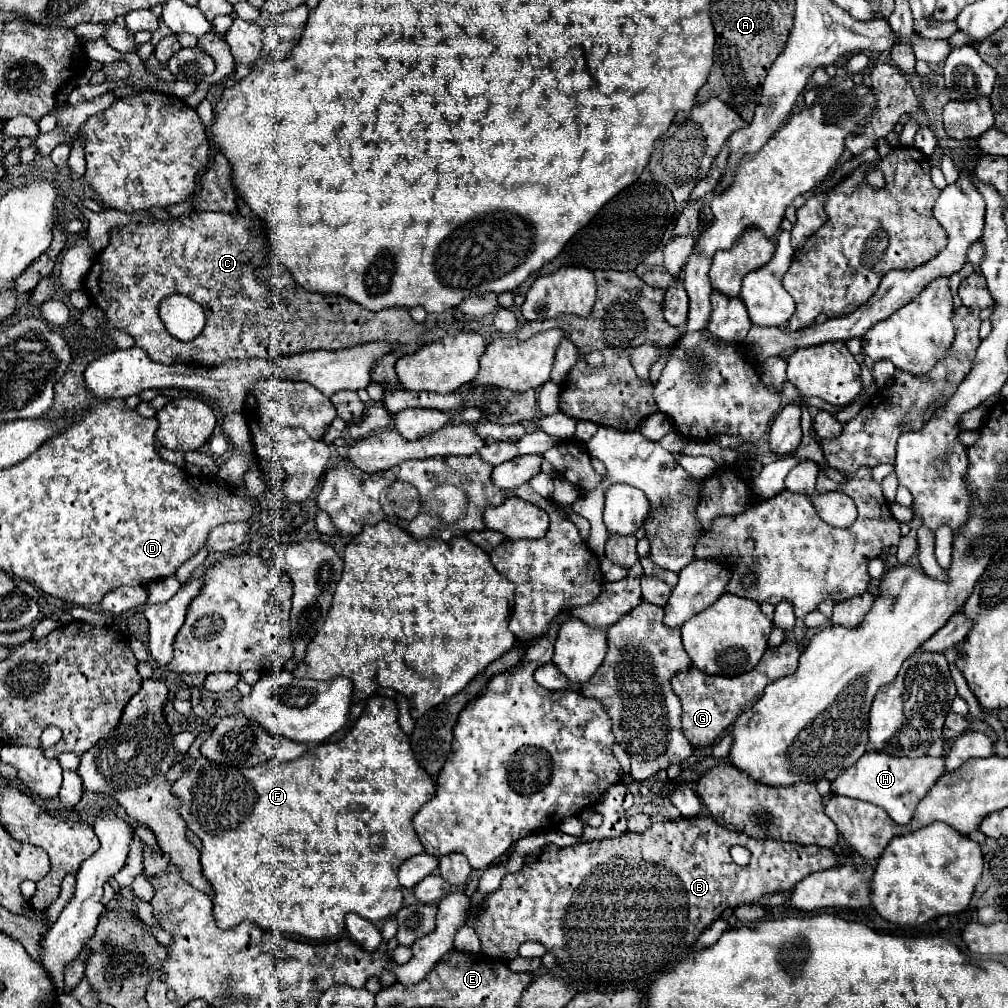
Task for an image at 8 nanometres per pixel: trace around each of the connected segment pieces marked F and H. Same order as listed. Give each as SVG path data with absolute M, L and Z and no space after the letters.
M370 697L362 715L354 723L354 727L344 735L344 739L340 739L336 743L316 745L316 747L308 749L308 753L304 753L296 761L286 761L286 763L266 761L262 765L248 767L248 769L230 769L230 767L222 767L214 761L208 761L206 757L198 757L194 761L194 765L190 765L188 771L184 771L180 775L180 779L174 783L172 791L174 791L174 795L178 795L182 799L182 807L180 807L182 819L186 821L188 829L194 831L202 841L200 865L202 865L204 877L210 881L210 885L214 889L214 897L212 897L214 915L216 915L216 923L220 929L230 929L230 927L236 927L240 921L250 919L260 929L272 931L272 933L302 935L306 939L324 941L324 939L340 937L344 933L344 917L348 913L356 913L368 921L380 921L380 919L394 917L396 911L400 911L404 907L404 897L402 897L402 889L400 889L400 883L396 877L396 873L398 873L396 869L404 859L424 853L424 847L420 845L412 826L412 817L416 815L416 811L420 811L420 807L424 803L428 803L434 797L436 785L430 779L430 775L416 763L416 757L412 755L410 739L400 729L400 723L398 723L396 701L390 697Z
M864 753L852 767L844 769L832 781L832 793L868 801L886 809L886 813L898 823L906 825L918 801L930 791L930 787L944 775L944 757L888 757L882 753Z

